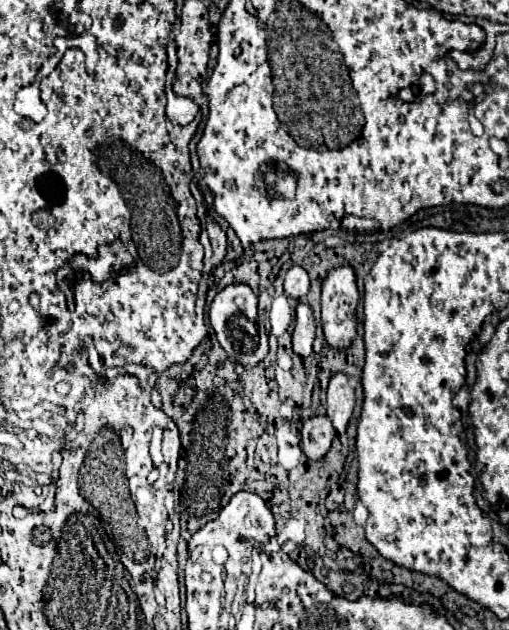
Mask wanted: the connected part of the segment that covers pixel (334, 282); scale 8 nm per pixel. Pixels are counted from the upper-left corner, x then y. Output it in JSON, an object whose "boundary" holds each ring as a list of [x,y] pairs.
{"boundary":[[[351,265],[335,267],[321,283],[321,321],[331,347],[349,347],[355,339],[355,311],[359,291]]]}

